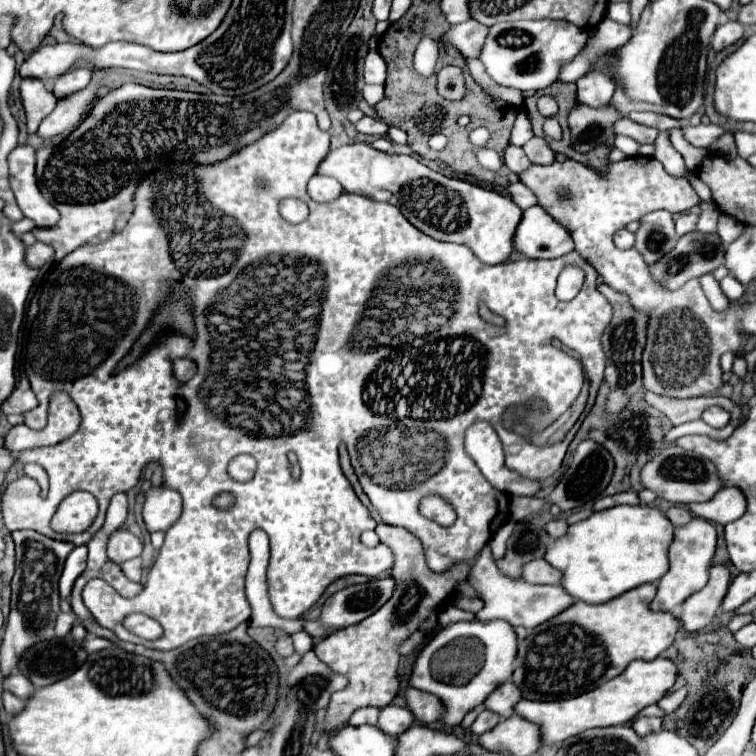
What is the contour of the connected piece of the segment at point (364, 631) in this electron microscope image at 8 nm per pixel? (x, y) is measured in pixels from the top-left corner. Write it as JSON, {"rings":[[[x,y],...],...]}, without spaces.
{"rings":[[[377,524],[377,536],[383,544],[387,544],[393,550],[393,568],[391,576],[395,578],[395,592],[393,596],[381,606],[375,614],[359,622],[357,626],[351,626],[343,632],[333,632],[331,636],[323,638],[317,646],[313,647],[317,658],[324,662],[335,673],[344,675],[349,684],[343,690],[337,690],[329,700],[329,712],[325,722],[325,734],[329,734],[335,728],[341,728],[351,718],[353,710],[361,706],[387,706],[397,690],[399,690],[399,654],[397,646],[401,640],[405,640],[409,634],[417,630],[417,626],[429,616],[429,612],[435,606],[441,606],[451,594],[459,580],[467,578],[471,566],[459,564],[447,572],[431,572],[423,546],[415,534],[409,530],[403,530],[401,526],[391,524]]]}

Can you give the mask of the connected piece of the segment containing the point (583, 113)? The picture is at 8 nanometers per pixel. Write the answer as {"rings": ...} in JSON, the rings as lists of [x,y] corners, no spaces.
{"rings":[[[577,104],[569,112],[569,128],[571,128],[571,146],[577,152],[589,152],[595,146],[603,144],[609,136],[613,136],[613,122],[623,118],[611,106],[607,108],[589,108],[585,104]]]}

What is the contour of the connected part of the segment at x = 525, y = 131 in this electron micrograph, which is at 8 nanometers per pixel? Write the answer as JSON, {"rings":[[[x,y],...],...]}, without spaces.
{"rings":[[[521,110],[521,112],[517,114],[517,120],[515,120],[513,128],[511,128],[511,144],[523,146],[523,142],[527,142],[531,136],[533,136],[533,132],[531,132],[531,122],[527,120],[525,112]]]}

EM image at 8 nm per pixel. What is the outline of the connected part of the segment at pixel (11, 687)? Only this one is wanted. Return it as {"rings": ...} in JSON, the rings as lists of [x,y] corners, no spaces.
{"rings":[[[15,672],[15,674],[9,674],[7,678],[3,678],[3,688],[13,692],[15,696],[19,696],[21,700],[27,700],[31,694],[33,694],[33,684],[29,682],[27,676]]]}

